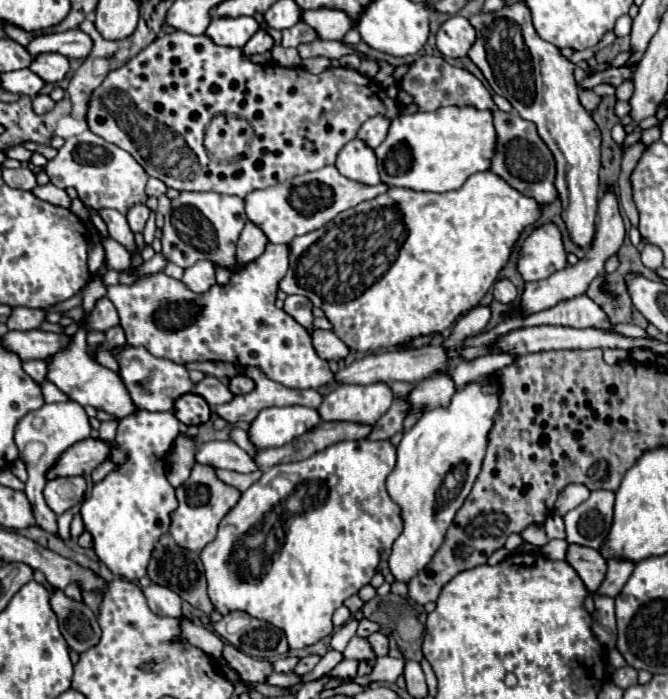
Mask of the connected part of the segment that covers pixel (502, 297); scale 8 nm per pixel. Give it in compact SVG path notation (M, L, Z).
M508 279L496 281L496 285L494 285L494 299L504 303L504 305L514 303L516 301L516 287Z

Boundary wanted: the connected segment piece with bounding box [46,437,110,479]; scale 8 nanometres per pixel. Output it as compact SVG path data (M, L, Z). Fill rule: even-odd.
M88 439L66 449L60 459L46 471L46 479L72 477L72 475L90 475L110 453L110 445L100 439Z

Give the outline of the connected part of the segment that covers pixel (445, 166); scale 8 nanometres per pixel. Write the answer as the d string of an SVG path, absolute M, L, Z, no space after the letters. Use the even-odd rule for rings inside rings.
M440 107L436 111L420 111L414 115L398 115L386 139L376 147L378 171L386 185L392 187L408 187L414 191L434 191L444 193L462 187L470 175L488 171L492 165L492 157L496 153L496 127L494 127L492 111L480 111L476 107Z

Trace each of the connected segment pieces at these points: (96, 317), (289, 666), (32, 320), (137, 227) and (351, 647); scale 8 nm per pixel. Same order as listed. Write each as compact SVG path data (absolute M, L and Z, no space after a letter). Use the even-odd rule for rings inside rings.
M102 297L100 301L96 301L94 309L84 319L82 329L86 333L90 333L90 331L108 331L114 325L118 325L118 311L114 311L114 305L108 297ZM114 317L116 317L116 321L114 321Z
M297 657L280 658L273 663L273 669L278 673L286 673L292 671L298 662L299 658Z
M14 307L14 309L12 309L12 315L8 317L6 325L10 327L10 329L28 331L28 329L38 329L42 321L44 321L44 311L42 311L42 309Z
M144 203L132 205L132 207L128 209L128 213L126 213L126 221L128 221L128 225L130 225L130 231L132 231L132 233L142 233L148 217L150 217L150 209L148 209Z
M354 635L348 643L348 647L344 649L344 657L346 659L368 659L370 661L370 659L376 659L376 653L374 653L374 649L366 637Z

